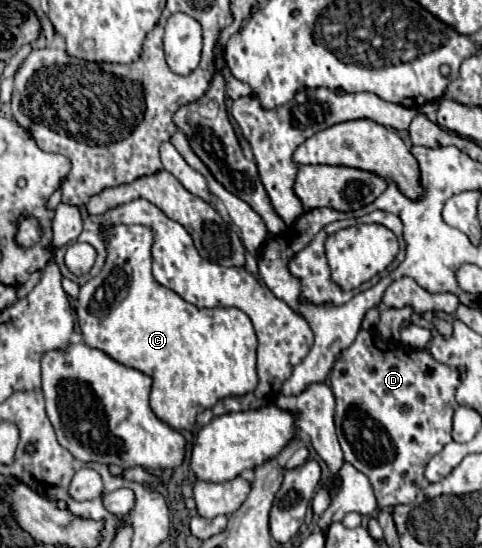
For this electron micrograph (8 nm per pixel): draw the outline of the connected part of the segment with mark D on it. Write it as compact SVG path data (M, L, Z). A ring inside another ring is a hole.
M359 331L355 343L341 351L341 355L337 357L335 365L333 365L333 371L329 373L329 381L331 381L331 389L335 393L335 399L337 399L337 409L335 409L335 425L337 425L337 437L339 437L339 443L341 443L341 449L345 453L345 461L351 463L355 469L359 469L361 473L365 473L373 485L373 491L375 491L375 497L377 497L377 507L379 509L387 509L387 507L395 507L395 505L401 505L401 503L413 503L415 501L415 495L417 491L423 487L423 471L429 463L429 459L439 453L449 441L451 441L451 419L453 419L453 413L455 413L455 407L457 407L457 401L455 401L455 391L457 391L457 385L461 381L459 377L459 371L455 367L447 367L439 361L433 359L433 355L427 351L427 349L407 349L407 347L399 347L399 345L393 345L389 341L383 341L375 331Z

